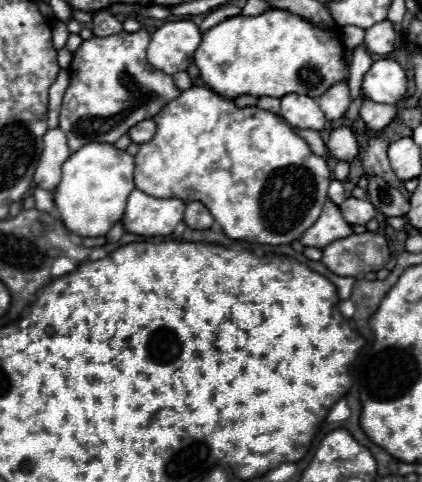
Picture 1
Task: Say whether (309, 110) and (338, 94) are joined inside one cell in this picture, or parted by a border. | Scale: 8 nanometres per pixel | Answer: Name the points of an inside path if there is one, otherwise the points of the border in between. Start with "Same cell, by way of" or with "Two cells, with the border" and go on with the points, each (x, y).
Two cells, with the border (317, 99), (318, 104), (320, 105), (322, 112), (324, 112), (324, 116), (326, 117), (327, 121)

